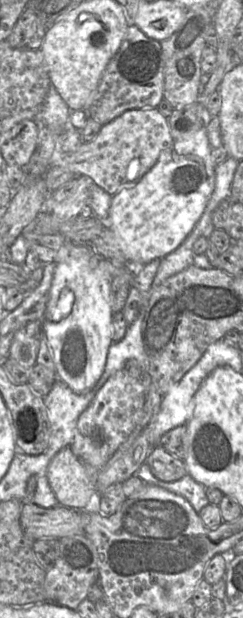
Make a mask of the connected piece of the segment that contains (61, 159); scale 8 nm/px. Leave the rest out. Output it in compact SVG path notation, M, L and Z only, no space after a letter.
M157 108L131 109L102 125L96 138L83 143L75 152L56 149L51 166L69 169L75 176L90 177L110 195L121 188L133 186L158 161L161 154L171 148L175 139L170 132L168 118Z

